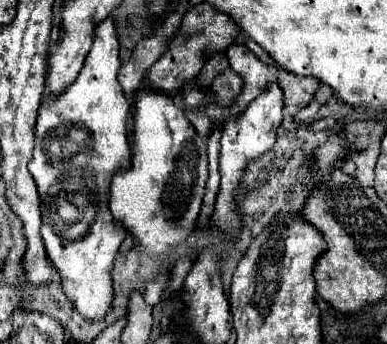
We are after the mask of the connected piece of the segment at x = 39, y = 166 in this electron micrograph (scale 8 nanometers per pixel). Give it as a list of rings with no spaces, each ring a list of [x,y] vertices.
[[[108,16],[106,20],[94,26],[92,48],[86,54],[84,66],[78,72],[76,80],[62,94],[48,94],[38,110],[36,122],[36,144],[32,160],[28,162],[28,170],[38,186],[38,194],[42,198],[42,240],[46,258],[58,270],[62,280],[62,290],[66,298],[74,304],[74,310],[88,318],[90,322],[106,318],[114,308],[114,260],[122,240],[126,238],[124,230],[112,224],[108,210],[108,192],[110,178],[116,168],[126,166],[126,158],[130,154],[128,148],[128,110],[130,104],[122,92],[118,82],[118,70],[122,66],[120,60],[120,44],[114,20]]]

